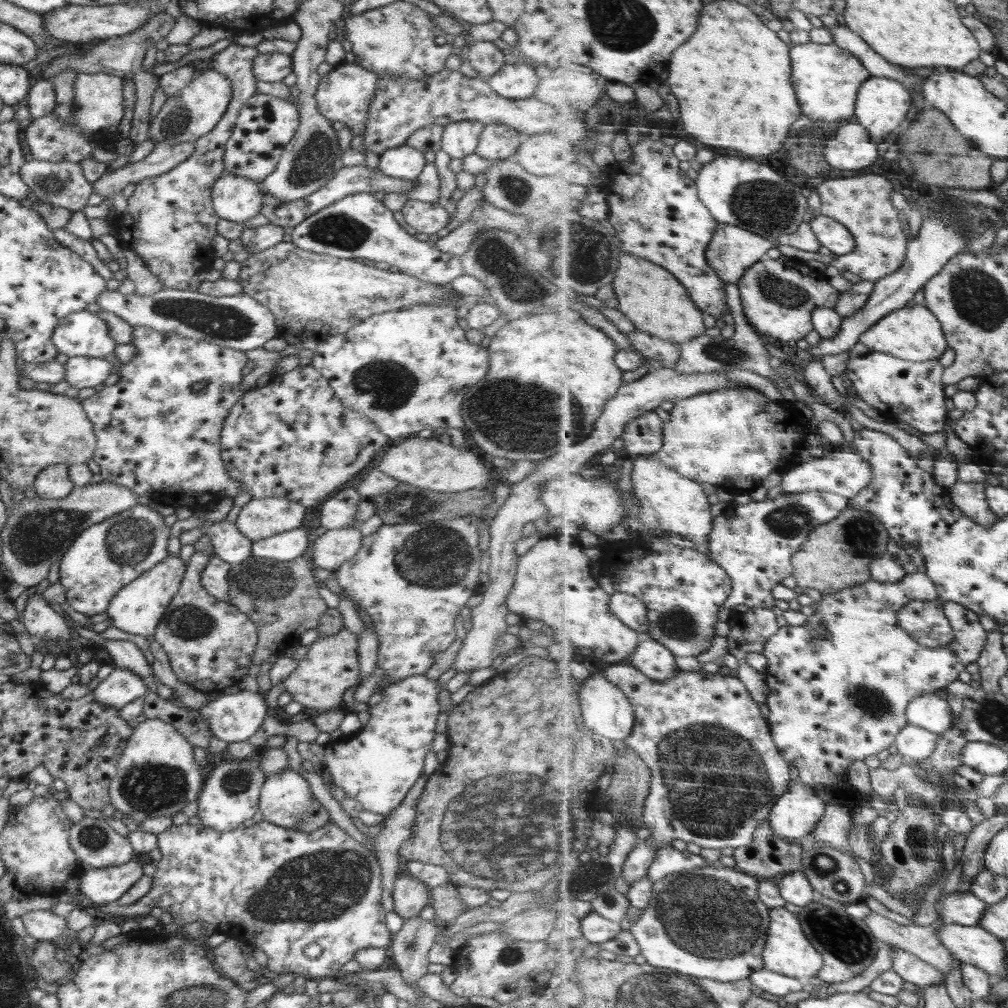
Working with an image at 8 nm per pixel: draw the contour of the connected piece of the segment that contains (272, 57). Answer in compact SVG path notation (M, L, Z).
M281 52L260 53L253 62L253 73L257 81L278 82L284 80L293 69L291 55Z

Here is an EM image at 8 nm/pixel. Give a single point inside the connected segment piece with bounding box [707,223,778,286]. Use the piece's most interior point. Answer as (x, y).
(734, 250)

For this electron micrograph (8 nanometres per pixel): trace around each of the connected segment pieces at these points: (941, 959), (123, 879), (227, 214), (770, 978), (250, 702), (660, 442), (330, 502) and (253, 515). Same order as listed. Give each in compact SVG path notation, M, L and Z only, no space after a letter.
M875 912L870 913L865 920L882 942L912 952L921 960L940 968L946 975L953 971L953 955L950 948L942 943L939 932L946 924L943 914L938 921L928 926L898 924Z
M134 860L112 868L81 870L79 874L82 900L96 905L116 902L144 876L142 865Z
M224 170L214 183L211 201L220 219L242 225L260 214L263 195L260 183Z
M764 967L762 970L755 970L749 979L764 991L778 995L780 998L790 994L790 992L798 992L798 990L809 989L807 982L793 976L781 972L774 972L772 969Z
M245 690L227 695L219 693L214 701L205 703L198 711L204 715L213 738L229 743L247 741L252 734L256 734L264 718L271 713L264 694Z
M655 411L644 413L639 419L629 422L621 436L632 458L655 456L665 445L665 423Z
M345 487L325 498L320 505L319 526L326 529L359 527L354 522L358 502L364 497L353 487Z
M270 497L251 498L241 508L235 525L252 541L302 527L306 508L294 501Z

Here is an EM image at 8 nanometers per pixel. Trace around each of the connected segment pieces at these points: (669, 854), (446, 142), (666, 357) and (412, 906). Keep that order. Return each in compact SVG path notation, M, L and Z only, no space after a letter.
M666 846L660 850L658 860L654 860L654 865L650 869L650 881L658 883L658 881L666 879L666 876L674 875L675 873L694 871L701 867L708 867L709 862L706 862L704 856L692 854L688 850L676 850L674 846Z
M459 121L444 127L441 138L441 149L447 152L451 158L463 159L475 152L485 128L477 121Z
M639 329L624 334L632 340L635 348L647 359L662 361L665 368L676 369L678 367L678 363L682 359L678 343L658 336L654 337L654 335Z
M410 876L396 878L392 898L394 912L404 919L420 914L426 904L430 903L429 887Z

